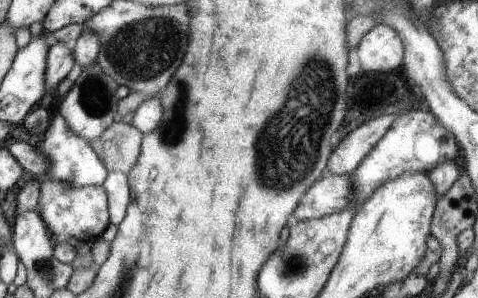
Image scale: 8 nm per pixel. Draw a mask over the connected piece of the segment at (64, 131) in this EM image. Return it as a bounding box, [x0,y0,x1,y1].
[40,114,108,187]

